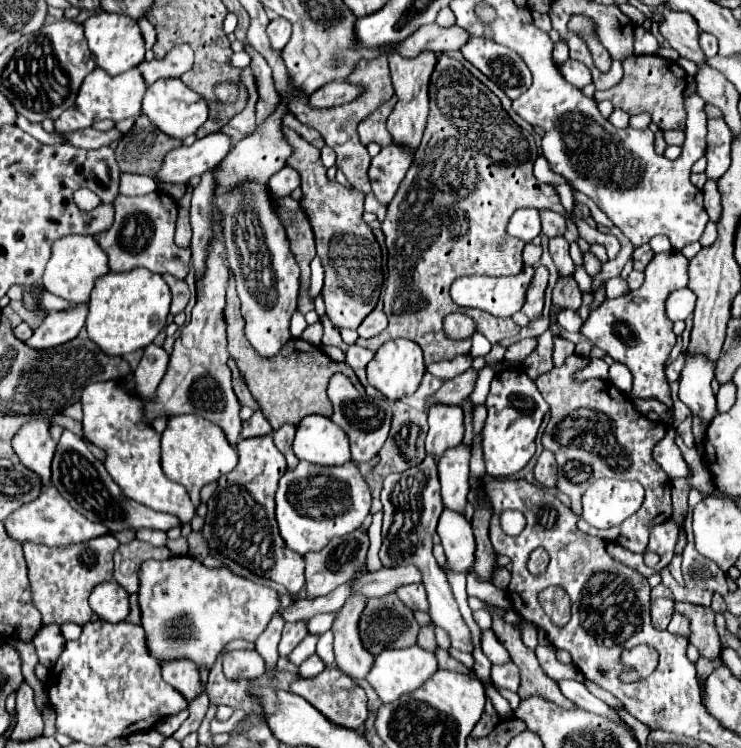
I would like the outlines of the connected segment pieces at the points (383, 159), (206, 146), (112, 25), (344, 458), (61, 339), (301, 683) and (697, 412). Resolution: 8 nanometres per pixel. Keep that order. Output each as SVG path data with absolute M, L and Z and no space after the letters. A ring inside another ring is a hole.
M394 142L382 148L380 154L372 158L370 182L378 202L390 204L412 160L414 154L410 154L410 150L402 150L402 146L394 146Z
M224 132L208 134L190 146L180 146L166 154L162 170L158 172L162 182L186 184L194 176L202 176L206 170L218 166L230 152L230 136Z
M96 12L84 20L84 32L96 66L108 72L110 76L128 72L130 68L136 68L144 60L144 38L140 34L138 22L132 18L126 18L122 14Z
M308 416L298 424L294 454L312 464L340 466L350 460L350 442L328 416Z
M88 302L74 304L74 310L48 312L44 322L34 330L32 338L26 340L30 348L52 348L60 346L78 336L88 316Z
M326 668L324 672L320 672L314 678L302 678L296 680L290 690L302 698L306 698L310 704L314 704L328 720L332 720L338 726L346 726L346 728L354 728L360 730L360 726L364 724L366 716L368 716L368 708L366 708L366 694L364 690L342 670L338 668Z
M686 352L686 366L680 378L680 400L692 410L694 416L702 420L704 426L712 422L716 412L716 396L712 392L714 378L714 362L706 358L690 358Z

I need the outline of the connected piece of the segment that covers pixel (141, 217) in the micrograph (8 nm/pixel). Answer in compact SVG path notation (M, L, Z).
M152 192L146 196L134 196L134 198L118 194L112 206L116 214L112 228L96 234L96 242L106 252L108 266L112 272L128 272L138 266L144 266L150 272L186 278L192 252L190 248L180 248L174 244L178 206L168 194Z

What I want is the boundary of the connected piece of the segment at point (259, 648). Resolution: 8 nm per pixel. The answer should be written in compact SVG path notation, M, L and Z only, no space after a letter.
M276 612L268 624L268 628L262 632L262 636L256 640L256 652L268 662L268 666L272 668L272 664L276 664L278 660L278 638L282 634L284 628L284 620L280 616L280 612Z

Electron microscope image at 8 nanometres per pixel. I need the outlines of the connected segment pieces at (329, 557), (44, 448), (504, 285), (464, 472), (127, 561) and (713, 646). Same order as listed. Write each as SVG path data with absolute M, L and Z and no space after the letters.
M372 516L366 518L366 522L340 538L334 538L328 546L324 546L320 552L310 552L304 556L306 562L306 600L314 600L320 598L324 594L330 594L336 586L350 582L358 576L358 570L364 570L366 564L366 552L368 552L368 526L372 522Z
M36 418L26 422L12 440L14 452L18 454L20 462L28 470L34 470L42 478L42 482L50 482L50 464L56 450L56 442L50 438L48 428L48 418Z
M524 266L520 274L515 276L504 276L504 278L490 278L490 276L464 276L458 278L452 288L450 288L450 296L458 306L470 306L470 308L480 308L480 310L488 310L492 316L500 316L500 318L510 318L512 314L516 314L522 304L524 304L524 294L526 288L532 280L534 268L532 266Z
M464 442L454 446L452 450L446 450L446 454L438 458L438 476L446 508L464 512L466 496L470 492L468 462L470 462L470 448Z
M134 540L130 544L122 544L114 554L114 580L126 592L138 592L138 568L146 558L170 558L172 552L162 546L150 546L146 542Z
M676 602L676 610L690 620L690 644L694 644L702 658L720 658L720 638L714 628L712 608Z

